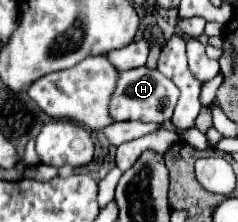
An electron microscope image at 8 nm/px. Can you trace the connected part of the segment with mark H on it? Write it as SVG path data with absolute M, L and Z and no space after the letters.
M136 67L122 71L116 81L116 91L112 93L108 111L114 121L142 121L142 123L162 123L172 119L172 111L178 101L178 87L166 79L158 69Z

